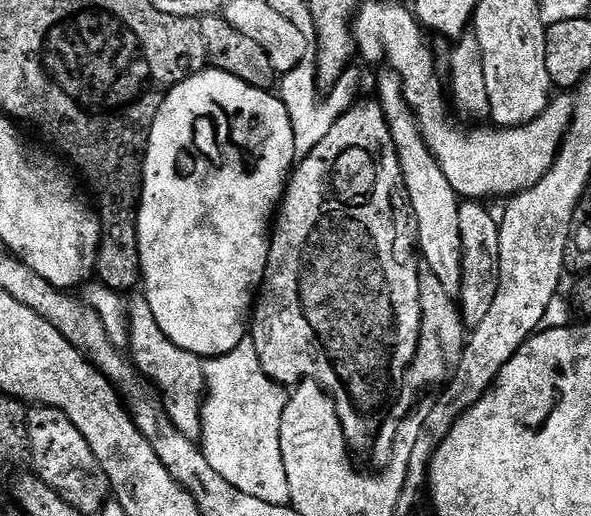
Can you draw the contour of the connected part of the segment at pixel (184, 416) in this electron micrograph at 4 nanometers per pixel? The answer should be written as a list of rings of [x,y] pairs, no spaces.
[[[137,295],[133,302],[129,301],[127,349],[131,354],[132,364],[144,380],[152,383],[165,402],[165,410],[171,423],[184,435],[189,442],[196,442],[201,436],[201,404],[205,402],[205,367],[202,358],[196,357],[191,351],[183,351],[159,331],[159,323],[155,323],[155,315],[151,315],[151,307],[144,296]]]

